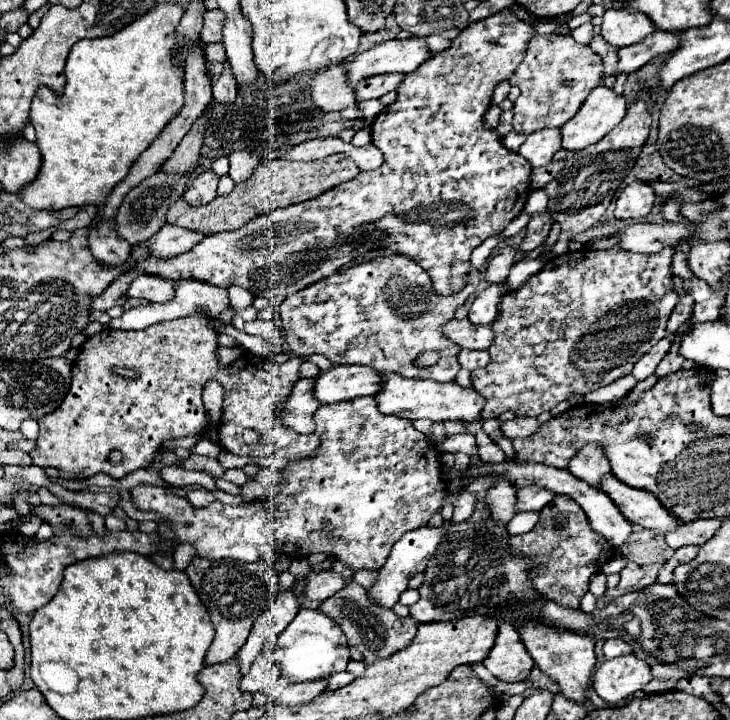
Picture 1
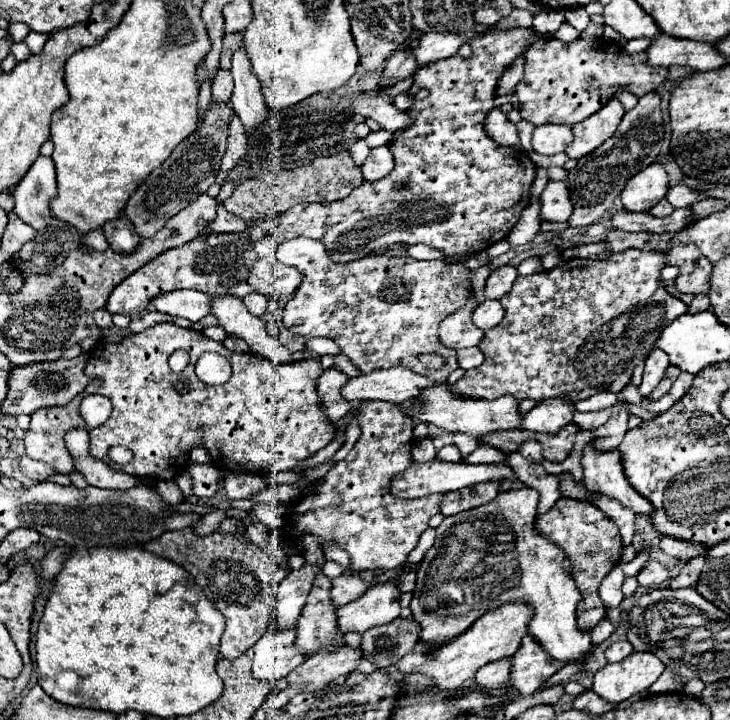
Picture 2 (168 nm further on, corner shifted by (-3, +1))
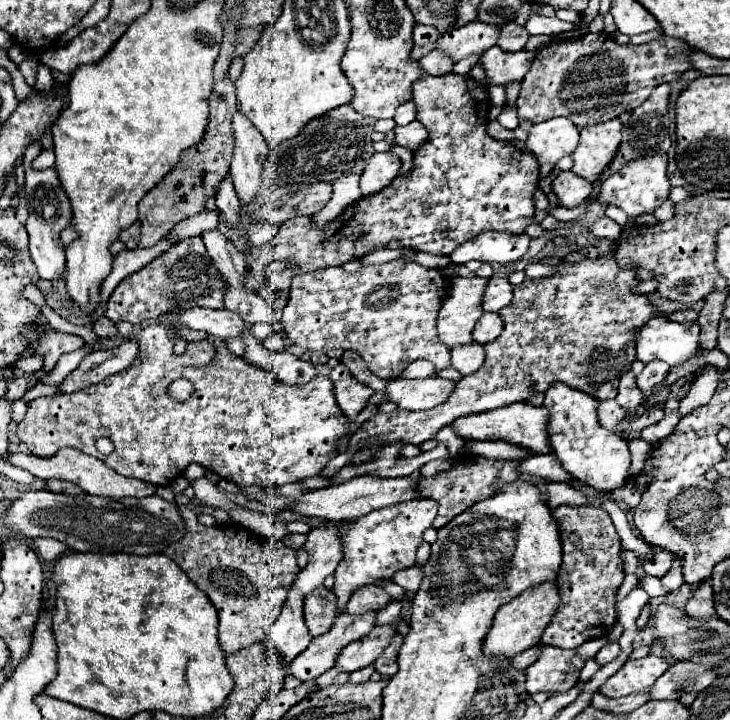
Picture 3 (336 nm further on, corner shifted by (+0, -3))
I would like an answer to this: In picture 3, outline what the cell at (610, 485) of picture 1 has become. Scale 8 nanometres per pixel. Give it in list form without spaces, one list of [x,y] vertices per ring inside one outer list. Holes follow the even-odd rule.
[[[562,383],[552,385],[546,391],[544,407],[548,409],[548,443],[552,453],[560,459],[562,467],[576,477],[578,481],[598,489],[598,491],[614,491],[628,483],[630,475],[630,451],[622,437],[616,437],[612,431],[606,431],[596,419],[598,401],[582,391],[570,389]]]

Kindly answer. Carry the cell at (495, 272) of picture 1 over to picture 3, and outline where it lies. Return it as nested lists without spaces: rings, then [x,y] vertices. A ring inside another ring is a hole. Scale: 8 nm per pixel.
[[[492,277],[486,285],[484,297],[482,297],[482,307],[484,311],[500,311],[512,301],[512,285],[504,277]]]

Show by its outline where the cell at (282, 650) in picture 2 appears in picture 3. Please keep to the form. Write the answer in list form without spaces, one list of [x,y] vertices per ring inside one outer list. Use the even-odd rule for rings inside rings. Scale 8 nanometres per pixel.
[[[290,591],[282,607],[282,613],[274,621],[268,637],[264,639],[266,647],[274,651],[284,665],[290,665],[312,641],[302,617],[302,605],[304,595]]]

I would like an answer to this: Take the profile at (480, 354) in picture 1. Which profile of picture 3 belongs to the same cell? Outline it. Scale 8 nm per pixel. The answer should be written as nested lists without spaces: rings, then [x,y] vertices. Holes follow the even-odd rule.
[[[468,343],[452,349],[452,367],[462,375],[470,375],[478,371],[484,363],[484,351],[478,343]]]

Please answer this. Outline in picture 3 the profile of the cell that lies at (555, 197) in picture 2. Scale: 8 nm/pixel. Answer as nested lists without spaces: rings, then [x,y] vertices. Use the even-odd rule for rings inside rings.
[[[562,171],[552,181],[552,191],[554,191],[554,195],[558,195],[558,205],[560,207],[572,209],[590,195],[592,183],[574,175],[572,171]]]

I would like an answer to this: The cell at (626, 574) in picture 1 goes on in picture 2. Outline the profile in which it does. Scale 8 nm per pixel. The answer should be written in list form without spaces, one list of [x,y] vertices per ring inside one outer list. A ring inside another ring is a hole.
[[[653,561],[637,575],[639,585],[641,585],[641,587],[651,587],[651,589],[659,587],[659,585],[661,585],[663,581],[667,581],[667,579],[669,579],[667,567],[655,567]]]

